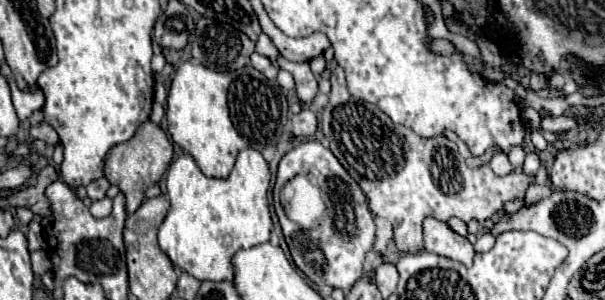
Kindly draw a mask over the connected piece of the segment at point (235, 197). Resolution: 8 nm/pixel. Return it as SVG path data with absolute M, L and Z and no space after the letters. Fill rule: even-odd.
M256 149L240 151L236 165L228 179L210 179L206 177L190 155L180 155L168 169L166 177L170 211L160 225L158 243L160 249L168 255L172 265L182 273L192 273L198 281L234 281L234 265L232 257L240 249L250 249L270 239L272 217L268 207L268 187L270 187L270 171L268 163Z

